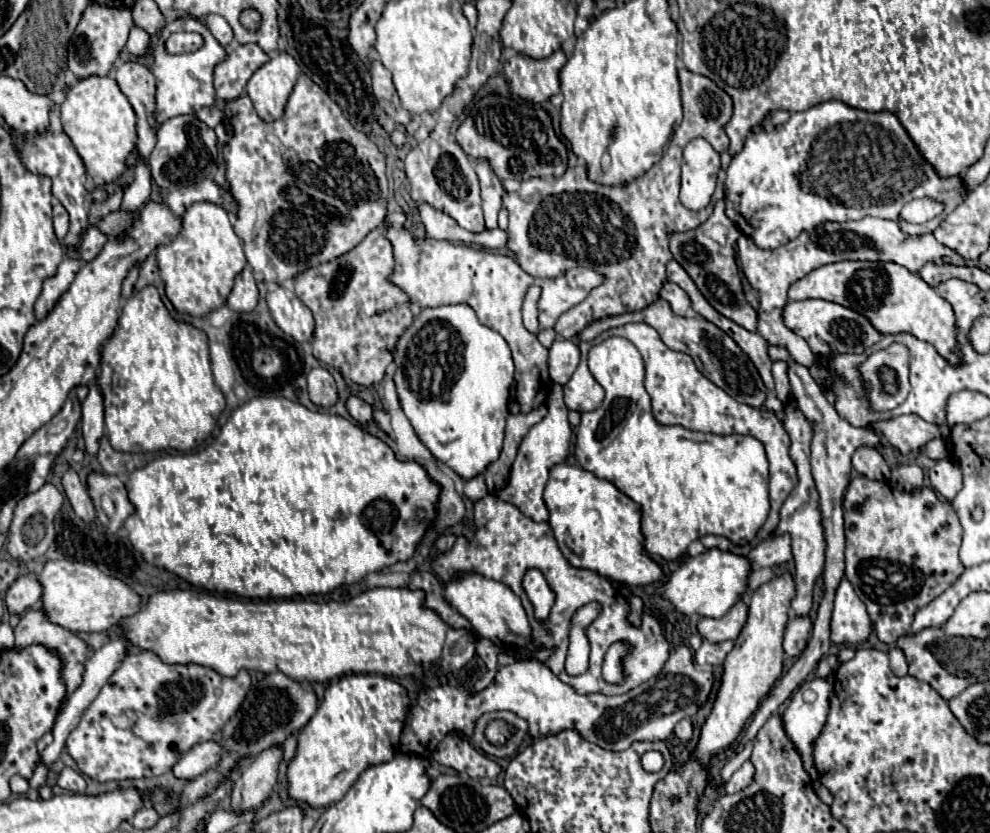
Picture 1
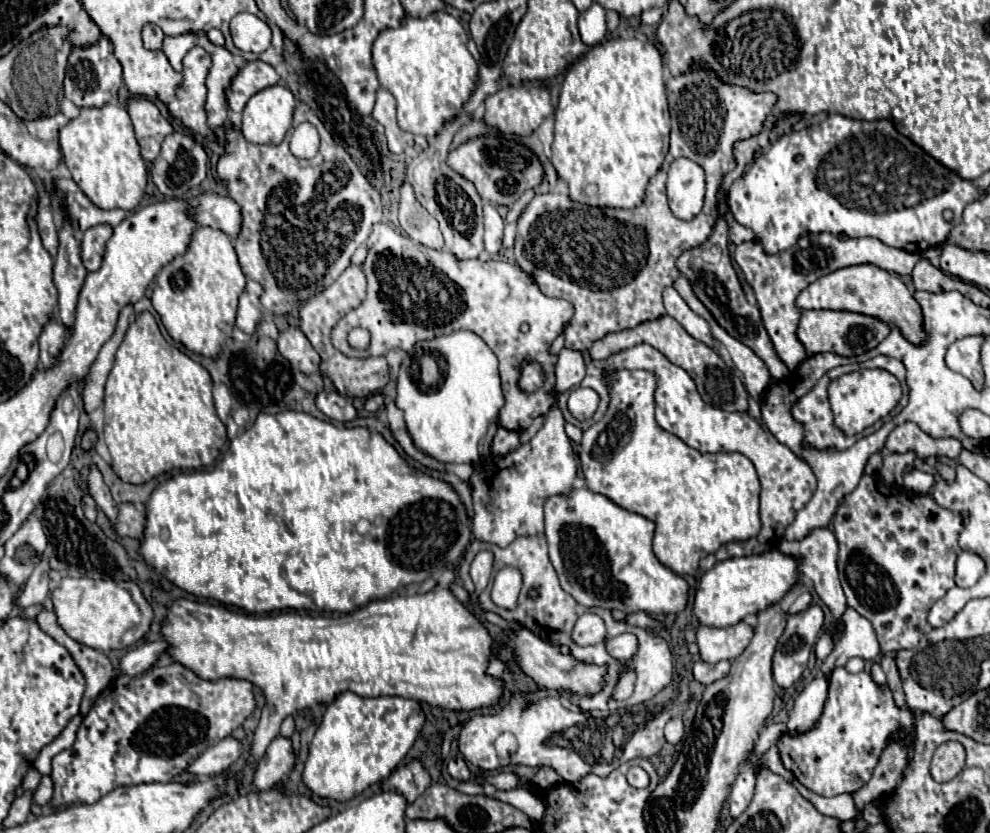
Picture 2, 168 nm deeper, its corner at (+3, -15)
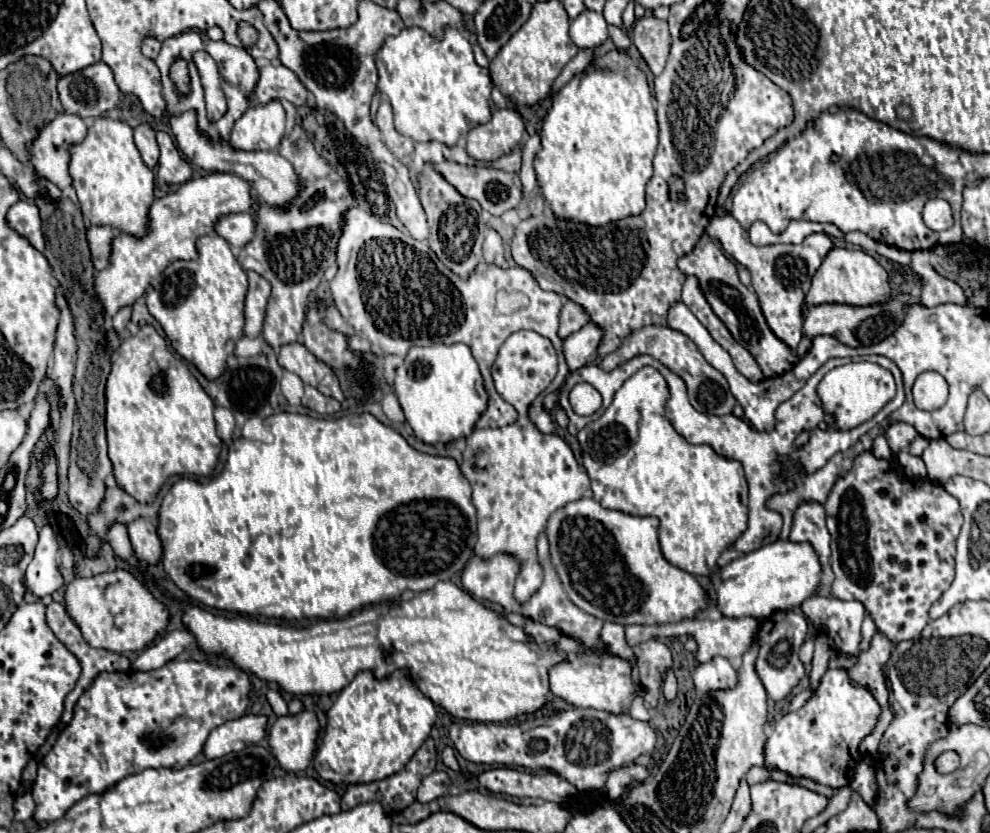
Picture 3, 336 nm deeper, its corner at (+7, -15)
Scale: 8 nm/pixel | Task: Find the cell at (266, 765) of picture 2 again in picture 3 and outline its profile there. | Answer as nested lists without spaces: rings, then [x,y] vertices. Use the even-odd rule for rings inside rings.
[[[298,712],[296,716],[280,716],[268,734],[268,746],[284,770],[306,770],[316,752],[320,722],[314,712]]]

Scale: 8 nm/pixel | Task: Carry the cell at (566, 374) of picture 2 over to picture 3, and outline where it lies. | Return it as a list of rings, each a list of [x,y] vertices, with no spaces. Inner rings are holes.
[[[588,322],[584,328],[564,340],[564,356],[572,372],[592,364],[598,358],[598,346],[602,342],[602,336],[602,328],[598,328],[598,324],[594,322]]]

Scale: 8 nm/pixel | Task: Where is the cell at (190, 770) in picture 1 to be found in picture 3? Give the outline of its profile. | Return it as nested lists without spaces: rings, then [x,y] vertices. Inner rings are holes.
[[[244,714],[238,720],[228,720],[210,732],[204,744],[204,756],[214,760],[250,744],[258,744],[266,736],[266,722],[268,718],[262,714]]]

